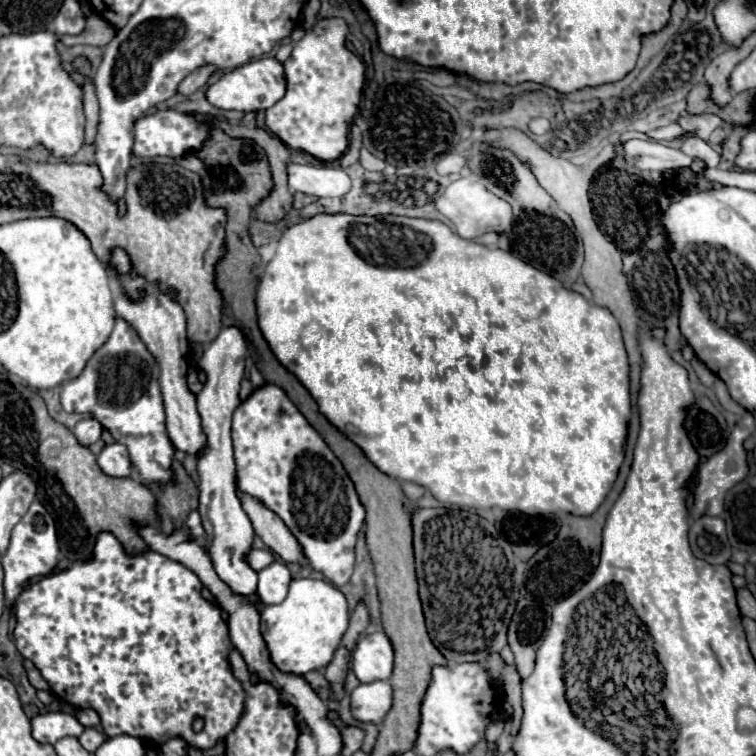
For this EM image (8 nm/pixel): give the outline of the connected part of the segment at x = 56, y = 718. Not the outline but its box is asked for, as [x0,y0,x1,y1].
[31,713,85,743]

